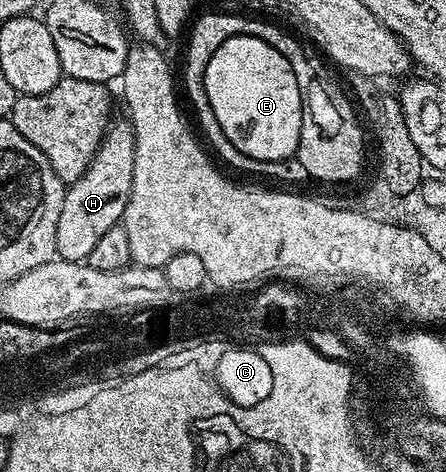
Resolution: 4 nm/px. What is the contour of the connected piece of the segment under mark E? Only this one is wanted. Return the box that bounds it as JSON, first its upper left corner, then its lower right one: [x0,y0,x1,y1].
[203,34,303,161]

